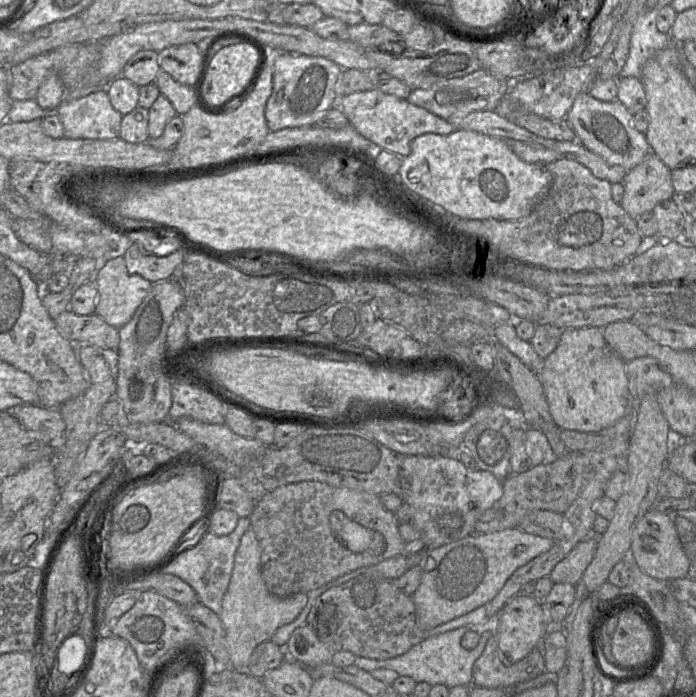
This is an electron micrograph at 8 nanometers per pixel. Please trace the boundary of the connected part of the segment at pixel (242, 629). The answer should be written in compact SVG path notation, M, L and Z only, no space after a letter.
M249 528L236 551L231 579L222 600L222 611L218 615L225 628L230 667L235 671L246 671L254 649L262 642L269 641L279 627L294 621L307 601L305 593L287 597L269 593L261 574L260 545L253 529Z

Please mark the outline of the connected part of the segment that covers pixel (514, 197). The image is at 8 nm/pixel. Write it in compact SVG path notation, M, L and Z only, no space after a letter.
M455 130L448 135L425 133L413 139L409 155L402 158L396 180L416 199L427 199L441 206L446 213L464 219L517 220L529 215L547 193L552 176L546 171L545 165L521 160L501 138L474 131Z

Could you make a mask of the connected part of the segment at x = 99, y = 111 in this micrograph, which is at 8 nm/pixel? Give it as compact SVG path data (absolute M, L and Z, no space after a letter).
M106 89L81 98L65 99L55 112L62 122L66 138L109 140L119 137L123 115L112 106Z

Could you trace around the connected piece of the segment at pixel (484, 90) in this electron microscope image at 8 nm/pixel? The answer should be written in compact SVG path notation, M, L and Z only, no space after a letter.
M479 69L466 76L439 82L427 89L412 90L406 100L442 119L448 119L454 115L467 115L471 112L495 111L498 103L509 90L509 83L512 82L498 79L485 69Z

